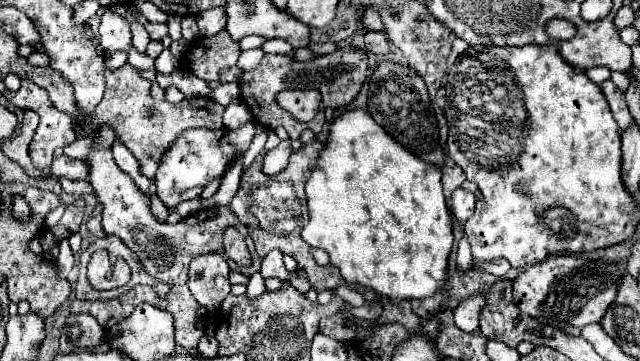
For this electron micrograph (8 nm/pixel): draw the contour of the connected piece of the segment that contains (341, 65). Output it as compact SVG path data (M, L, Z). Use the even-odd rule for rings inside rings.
M344 47L336 49L332 55L320 55L314 61L292 61L282 55L264 55L260 65L252 71L242 73L240 77L240 99L250 107L254 119L264 127L284 127L290 123L290 115L282 111L276 103L276 95L284 89L318 89L322 93L322 109L324 107L344 107L348 105L368 75L368 55L366 51Z

